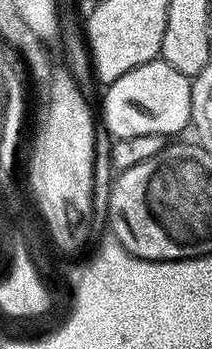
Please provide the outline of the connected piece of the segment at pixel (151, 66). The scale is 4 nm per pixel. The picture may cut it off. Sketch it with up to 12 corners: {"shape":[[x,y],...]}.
{"shape":[[155,59],[105,86],[111,138],[191,124],[192,84]]}

